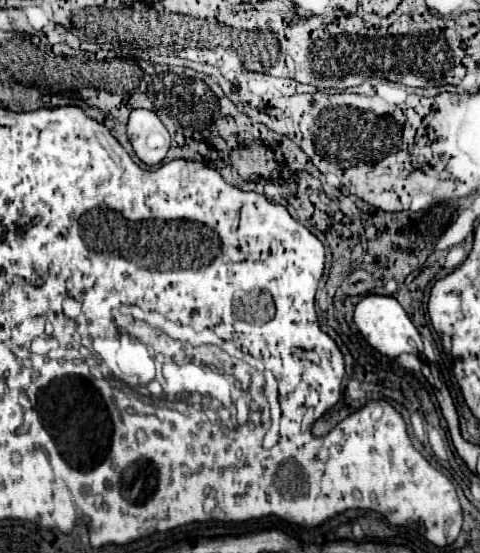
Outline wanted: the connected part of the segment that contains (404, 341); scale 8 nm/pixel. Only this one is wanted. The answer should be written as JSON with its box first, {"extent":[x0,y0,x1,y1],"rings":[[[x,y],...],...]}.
{"extent":[354,295,418,357],"rings":[[[366,295],[358,305],[356,305],[356,311],[354,311],[354,321],[356,321],[356,327],[360,329],[360,333],[364,335],[364,339],[376,349],[380,351],[382,355],[388,355],[388,357],[398,357],[402,355],[404,351],[412,351],[410,347],[410,337],[414,339],[414,335],[418,333],[416,327],[412,325],[410,317],[406,315],[404,307],[398,303],[396,297],[392,295]]]}

